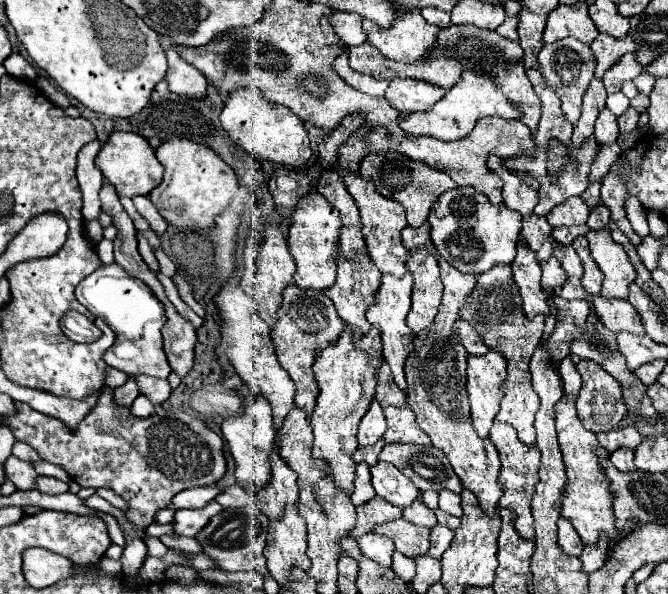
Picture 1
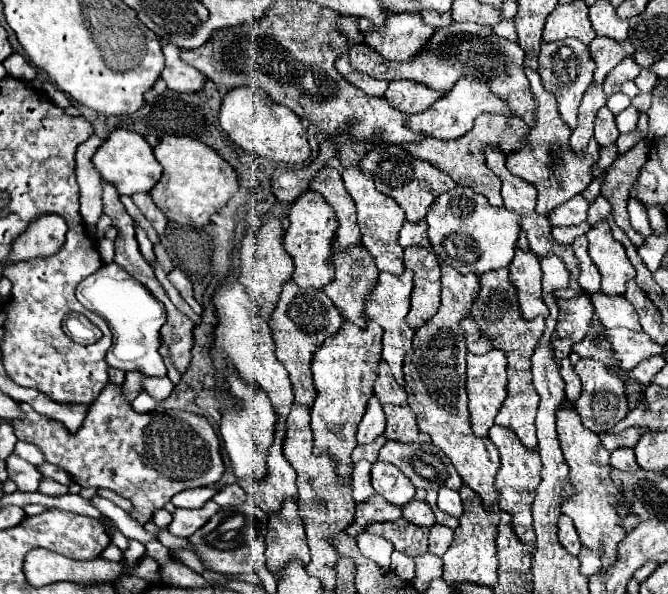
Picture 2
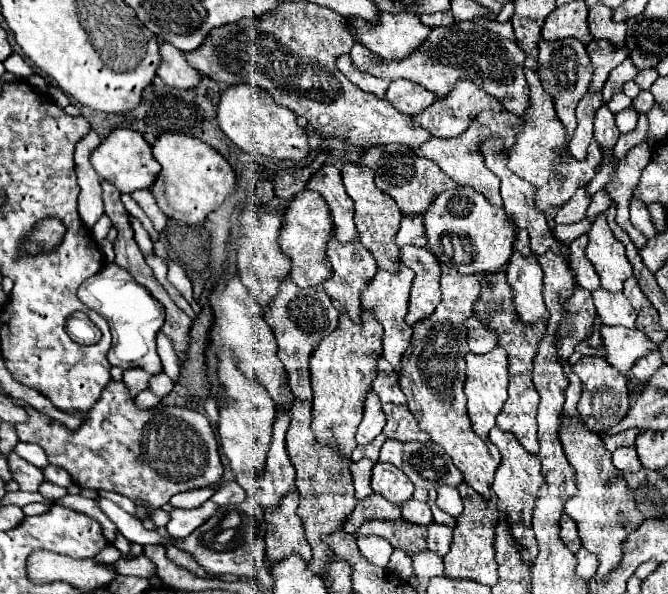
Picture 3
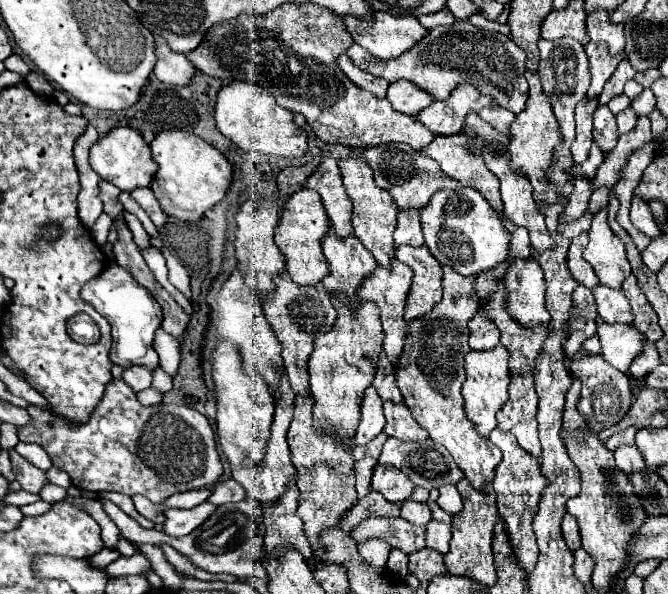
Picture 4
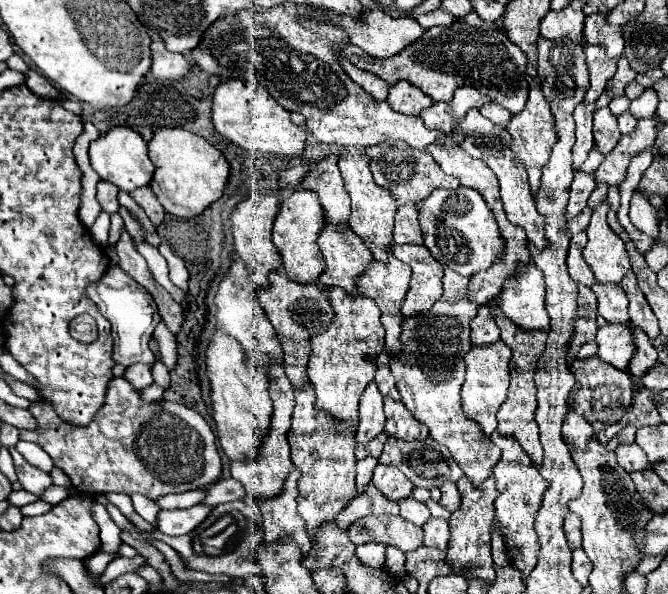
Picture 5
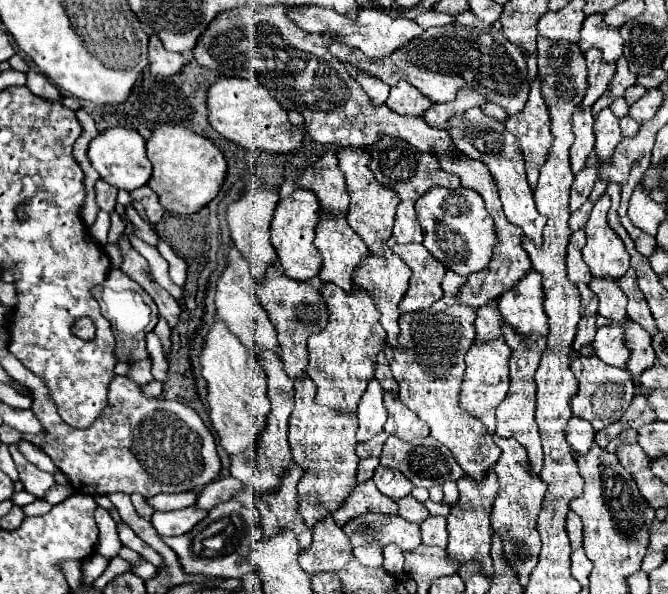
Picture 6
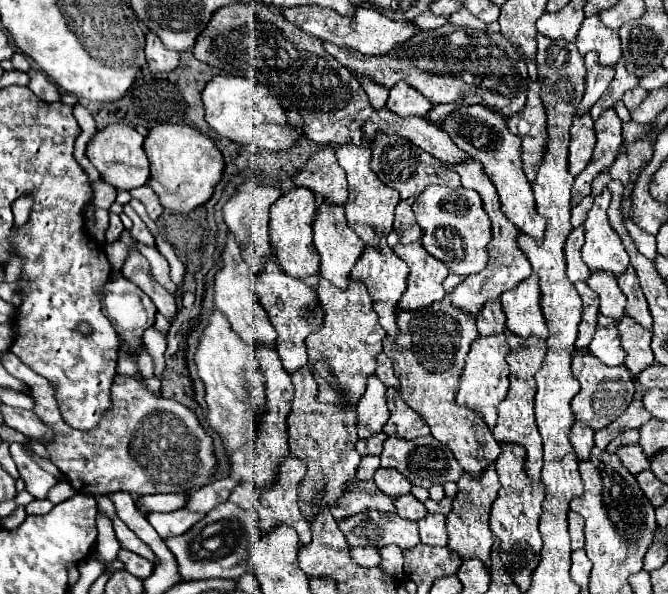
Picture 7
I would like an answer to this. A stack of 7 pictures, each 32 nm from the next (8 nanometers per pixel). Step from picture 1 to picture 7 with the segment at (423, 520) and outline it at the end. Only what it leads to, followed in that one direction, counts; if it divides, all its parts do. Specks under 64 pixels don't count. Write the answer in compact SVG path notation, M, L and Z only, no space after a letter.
M412 494L400 496L398 500L394 500L394 504L396 504L396 508L398 508L398 516L400 516L400 518L406 518L406 520L418 522L418 520L422 520L422 518L428 514L428 510L424 508L424 504L418 502Z

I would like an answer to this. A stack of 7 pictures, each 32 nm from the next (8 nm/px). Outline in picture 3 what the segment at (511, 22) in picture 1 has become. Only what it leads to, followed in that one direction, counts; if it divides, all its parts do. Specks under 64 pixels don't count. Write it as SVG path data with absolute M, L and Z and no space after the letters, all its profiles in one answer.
M475 18L474 22L480 22L480 24L484 24L484 26L488 26L488 29L491 32L504 36L505 38L509 40L512 40L512 41L515 40L514 30L510 20L504 23L500 23L497 21L488 22L487 20L484 20L483 18Z

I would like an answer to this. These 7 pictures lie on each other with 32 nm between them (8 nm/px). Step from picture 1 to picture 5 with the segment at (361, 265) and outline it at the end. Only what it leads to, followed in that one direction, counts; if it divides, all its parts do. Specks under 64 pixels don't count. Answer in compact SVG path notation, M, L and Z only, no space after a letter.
M332 224L324 226L318 246L326 260L326 272L322 274L320 282L326 288L338 286L346 294L354 296L358 276L362 276L374 260L370 250L350 228L338 232Z

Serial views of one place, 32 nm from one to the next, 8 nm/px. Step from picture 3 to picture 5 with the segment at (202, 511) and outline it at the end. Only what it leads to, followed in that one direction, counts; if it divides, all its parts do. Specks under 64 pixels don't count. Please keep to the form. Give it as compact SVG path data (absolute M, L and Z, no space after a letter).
M198 504L188 510L162 510L158 514L156 526L160 528L160 532L168 536L184 536L192 532L210 512L212 512L212 506L206 506L206 504Z

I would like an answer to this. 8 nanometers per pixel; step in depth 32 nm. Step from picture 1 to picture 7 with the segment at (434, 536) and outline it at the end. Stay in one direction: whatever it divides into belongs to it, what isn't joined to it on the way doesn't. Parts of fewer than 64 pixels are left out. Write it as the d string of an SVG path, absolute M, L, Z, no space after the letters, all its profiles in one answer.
M428 514L418 522L420 526L420 538L422 544L428 546L446 546L448 534L446 534L446 516L442 514Z

